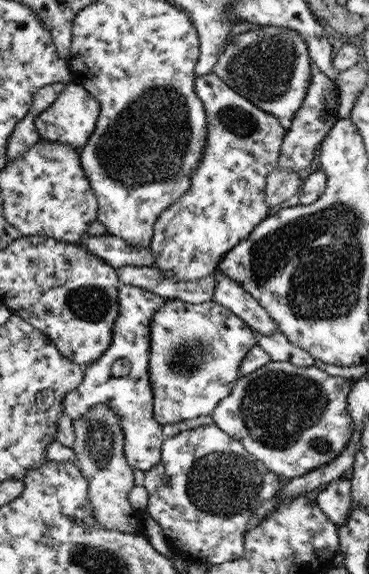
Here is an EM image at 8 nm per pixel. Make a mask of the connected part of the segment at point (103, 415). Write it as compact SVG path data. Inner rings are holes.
M95 405L85 416L72 420L74 430L74 443L71 450L75 453L78 470L87 482L86 496L87 502L92 508L94 519L100 527L107 530L116 530L122 533L142 534L140 520L133 516L134 508L127 500L127 493L133 488L132 467L125 457L125 435L122 433L122 425L118 415L112 410L106 409L105 405Z

